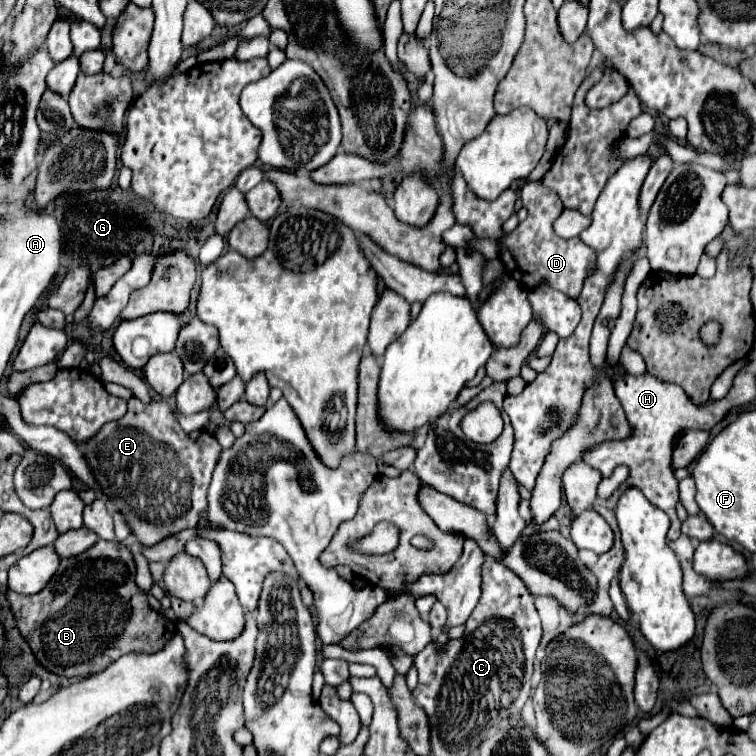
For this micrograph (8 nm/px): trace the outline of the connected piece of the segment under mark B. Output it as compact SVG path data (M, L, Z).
M98 540L84 554L60 560L60 566L52 580L38 594L24 596L12 590L6 592L10 602L10 610L16 618L20 634L30 644L38 662L52 674L66 678L84 678L88 674L100 672L118 660L122 654L142 650L142 652L158 652L164 644L174 636L176 624L166 616L154 612L148 606L146 594L134 582L136 566L130 550L120 542Z

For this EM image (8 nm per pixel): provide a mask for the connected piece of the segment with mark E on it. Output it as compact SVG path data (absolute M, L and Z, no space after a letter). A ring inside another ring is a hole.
M130 398L128 412L120 420L108 422L80 450L102 486L106 504L124 514L142 546L152 546L166 534L198 526L200 516L206 514L208 486L222 446L208 432L186 434L178 424L176 412L162 400L144 404L138 398Z

